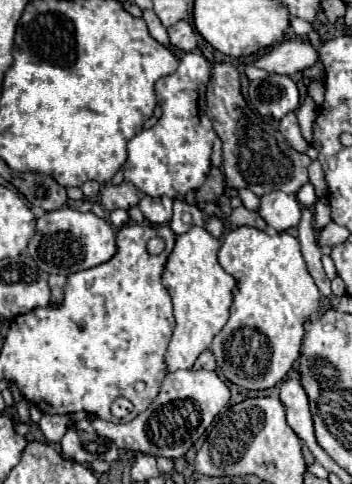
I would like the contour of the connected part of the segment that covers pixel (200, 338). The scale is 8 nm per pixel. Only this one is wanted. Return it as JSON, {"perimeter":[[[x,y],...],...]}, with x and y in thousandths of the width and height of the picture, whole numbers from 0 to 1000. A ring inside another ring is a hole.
{"perimeter":[[[543,469],[497,490],[497,510],[463,556],[463,589],[491,618],[497,655],[497,680],[469,738],[480,767],[543,762],[565,729],[599,713],[605,696],[634,680],[651,655],[651,630],[662,626],[662,572],[639,564],[616,539],[622,510],[622,494],[577,469]]]}

